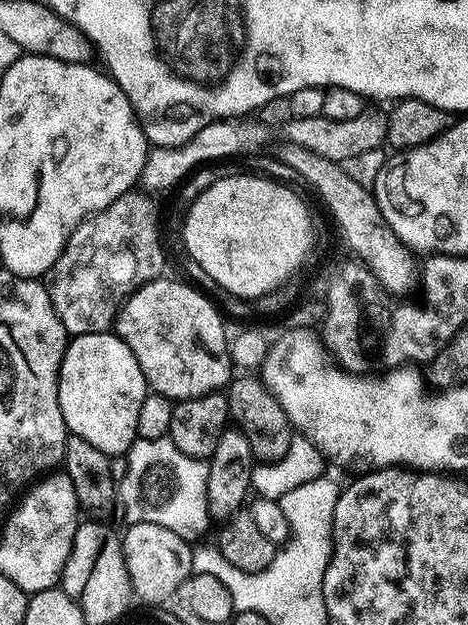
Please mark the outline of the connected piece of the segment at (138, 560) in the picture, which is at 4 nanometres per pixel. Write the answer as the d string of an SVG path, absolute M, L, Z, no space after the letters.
M134 524L125 531L122 534L124 559L133 595L152 606L167 603L174 588L193 574L192 546L182 536L170 532L170 528L162 528L162 524Z

